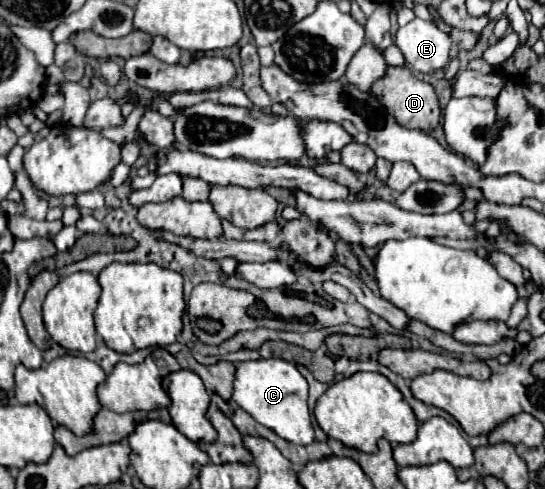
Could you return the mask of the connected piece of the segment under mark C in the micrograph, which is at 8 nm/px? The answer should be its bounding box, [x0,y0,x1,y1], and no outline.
[232,357,314,445]

